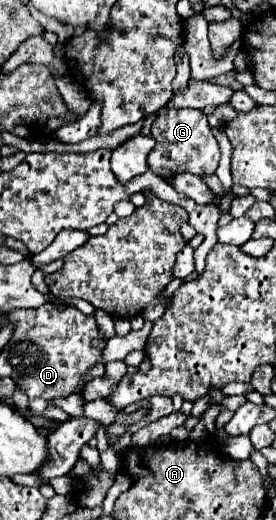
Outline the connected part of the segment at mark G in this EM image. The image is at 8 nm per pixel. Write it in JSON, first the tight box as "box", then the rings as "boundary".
{"box":[149,109,219,177],"boundary":[[[161,109],[151,125],[151,135],[157,145],[149,153],[149,167],[159,177],[169,177],[177,171],[189,171],[193,175],[211,175],[219,163],[219,145],[207,123],[207,115],[201,109]]]}

